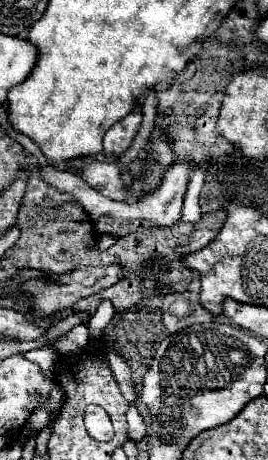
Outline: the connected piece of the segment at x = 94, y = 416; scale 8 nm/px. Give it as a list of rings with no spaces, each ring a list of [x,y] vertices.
[[[89,405],[84,413],[84,423],[87,433],[97,441],[111,441],[113,426],[107,412],[97,406]]]

